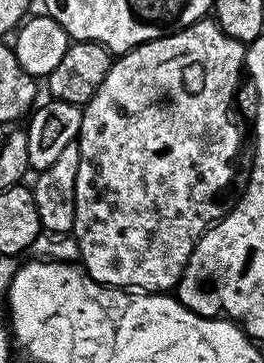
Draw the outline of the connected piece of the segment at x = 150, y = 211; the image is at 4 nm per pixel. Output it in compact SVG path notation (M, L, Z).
M212 17L202 18L194 25L175 31L172 35L138 45L133 51L123 52L113 62L110 73L106 73L106 81L98 85L98 93L94 93L92 100L85 103L82 108L84 116L78 140L80 160L76 182L76 212L71 234L76 235L76 247L80 250L79 262L93 284L137 287L135 290L140 293L168 293L179 284L182 273L190 261L190 253L194 253L196 242L212 224L219 223L227 215L229 207L234 203L233 196L228 196L228 190L231 189L232 178L236 175L232 166L235 165L236 154L240 151L240 127L232 120L232 98L240 87L240 75L242 79L245 67L245 44L226 34Z

